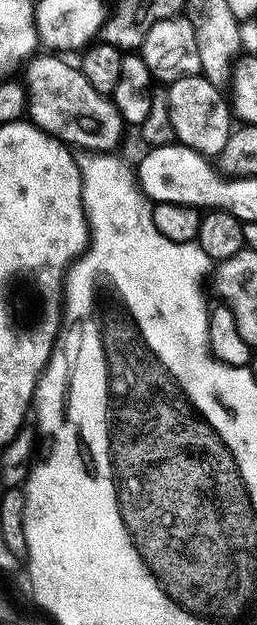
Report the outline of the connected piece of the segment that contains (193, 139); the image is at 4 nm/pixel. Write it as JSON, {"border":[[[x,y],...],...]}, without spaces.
{"border":[[[202,73],[173,81],[166,92],[169,121],[173,121],[173,133],[178,146],[193,149],[198,155],[219,156],[233,130],[233,107],[228,96],[226,99],[224,92],[214,87]]]}

